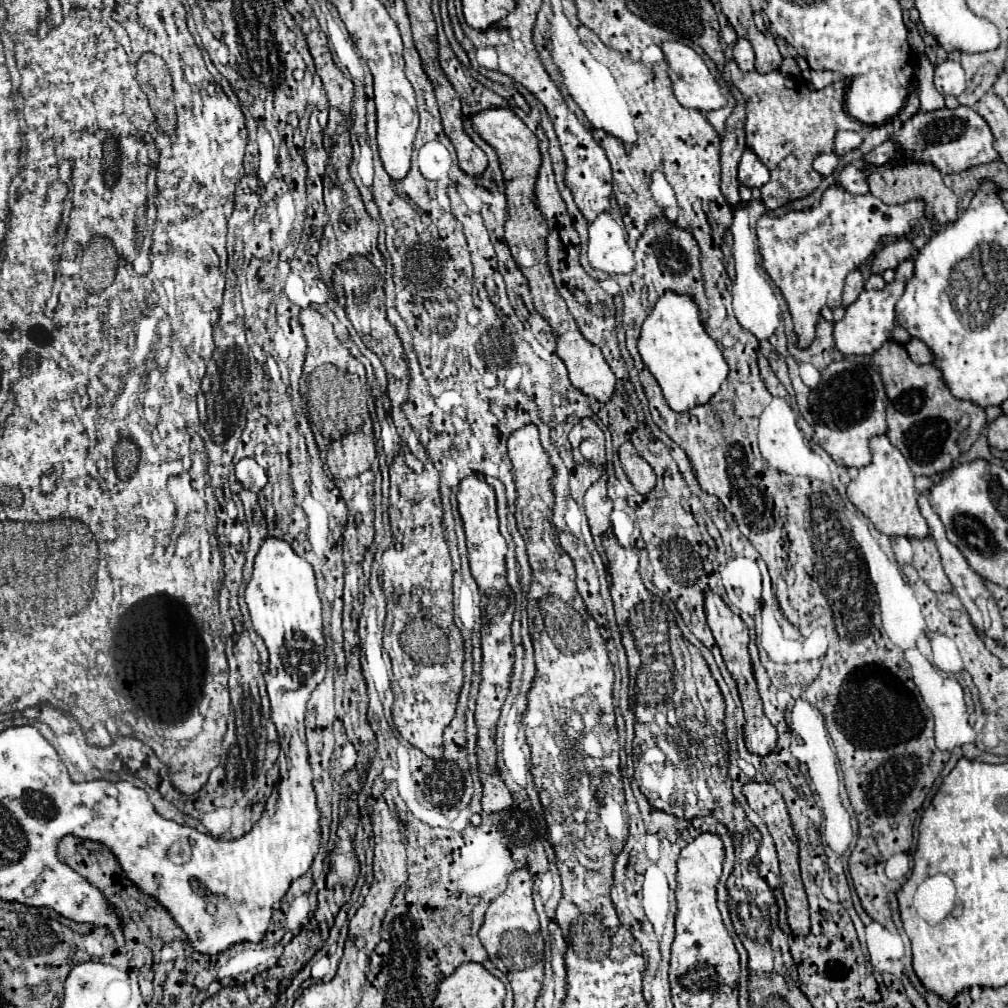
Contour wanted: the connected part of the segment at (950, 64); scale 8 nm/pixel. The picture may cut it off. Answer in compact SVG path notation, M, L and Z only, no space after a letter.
M947 59L935 67L935 89L941 95L961 95L965 91L965 73L959 61Z

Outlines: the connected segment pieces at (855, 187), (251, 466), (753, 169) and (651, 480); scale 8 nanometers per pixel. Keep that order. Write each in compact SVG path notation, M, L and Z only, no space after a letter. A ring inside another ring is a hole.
M847 165L843 171L841 171L841 185L843 189L847 189L849 193L855 193L855 195L865 195L869 193L869 185L867 185L867 177L865 177L865 171L855 167L855 165Z
M245 457L241 459L237 465L235 465L235 471L237 471L237 479L239 483L249 489L249 491L259 491L263 489L263 485L267 485L267 475L265 475L265 469L253 459L253 457Z
M745 149L743 157L741 157L739 181L751 189L763 187L769 181L769 169L761 163L761 159L751 149Z
M623 443L621 449L619 449L619 459L621 459L621 465L625 469L625 475L629 477L629 481L635 485L635 489L639 493L649 493L655 483L657 483L657 477L651 469L651 465L637 453L637 449L633 447L633 443Z

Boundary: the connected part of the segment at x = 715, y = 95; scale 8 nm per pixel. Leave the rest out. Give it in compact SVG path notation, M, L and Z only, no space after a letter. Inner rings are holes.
M665 41L661 45L661 49L663 49L663 53L667 57L667 63L669 63L669 77L673 81L673 93L683 107L699 109L703 113L725 107L727 99L725 99L719 83L715 81L713 73L709 71L709 67L705 65L705 61L699 53L695 53L689 45L679 43L679 41Z

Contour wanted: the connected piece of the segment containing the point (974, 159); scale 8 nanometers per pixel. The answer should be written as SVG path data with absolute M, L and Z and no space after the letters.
M959 105L957 109L937 109L929 113L915 113L911 115L901 129L897 129L891 139L895 139L895 157L893 163L931 163L935 169L941 171L941 175L953 175L963 173L969 167L991 163L997 159L997 153L993 149L993 133L989 125L979 117L971 107Z

